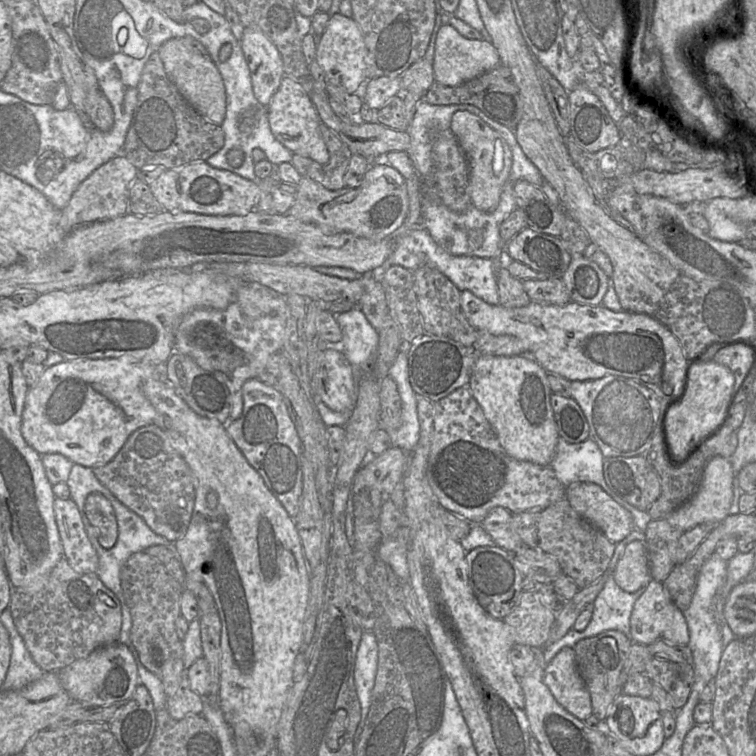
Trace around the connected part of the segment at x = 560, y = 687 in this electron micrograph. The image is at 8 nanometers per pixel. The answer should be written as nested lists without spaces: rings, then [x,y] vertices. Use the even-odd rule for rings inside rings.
[[[562,648],[544,669],[543,681],[556,701],[577,719],[592,715],[591,696],[581,678],[572,648]]]

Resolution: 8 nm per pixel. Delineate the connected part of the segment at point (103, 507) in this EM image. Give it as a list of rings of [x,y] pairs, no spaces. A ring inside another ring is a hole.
[[[92,493],[85,500],[85,512],[91,525],[99,531],[99,543],[112,548],[118,538],[118,525],[113,506],[100,493]]]

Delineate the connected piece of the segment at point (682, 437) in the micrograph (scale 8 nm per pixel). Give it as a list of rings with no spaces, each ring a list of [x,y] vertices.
[[[693,357],[688,366],[680,402],[672,406],[663,417],[663,425],[676,457],[683,457],[701,437],[720,423],[733,400],[734,384],[735,377],[730,369],[713,361],[713,357]]]

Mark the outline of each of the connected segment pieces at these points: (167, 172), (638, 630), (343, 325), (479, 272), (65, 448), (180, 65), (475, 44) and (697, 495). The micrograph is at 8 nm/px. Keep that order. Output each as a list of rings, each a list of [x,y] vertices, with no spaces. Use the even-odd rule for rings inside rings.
[[[196,161],[177,169],[165,169],[150,184],[156,199],[166,210],[180,210],[207,215],[246,215],[256,209],[260,199],[257,181],[243,178],[231,171]]]
[[[652,579],[635,602],[630,616],[630,638],[646,646],[658,640],[688,644],[689,630],[684,612],[673,603],[663,582]]]
[[[358,306],[353,307],[346,312],[333,315],[342,330],[343,336],[341,342],[343,343],[345,357],[357,374],[366,371],[378,348],[378,331],[371,326],[364,313]]]
[[[424,227],[412,231],[399,231],[393,237],[393,250],[386,259],[386,265],[399,265],[414,271],[421,267],[435,269],[446,276],[460,290],[468,290],[488,304],[500,304],[495,280],[495,265],[506,268],[514,261],[507,249],[502,249],[497,259],[481,258],[478,256],[454,256],[438,245]]]
[[[130,357],[106,358],[106,359],[81,359],[76,361],[63,361],[56,365],[46,367],[35,386],[29,388],[24,409],[22,412],[21,434],[25,441],[40,455],[59,453],[67,457],[75,464],[95,468],[110,462],[123,447],[129,436],[137,429],[154,423],[156,411],[150,401],[142,392],[142,383],[148,379],[165,380],[165,365],[151,365],[142,363]]]
[[[185,36],[164,42],[158,53],[168,77],[188,103],[207,120],[221,126],[226,116],[226,90],[223,78],[206,48],[196,39]]]
[[[449,24],[442,25],[439,29],[433,60],[434,80],[436,82],[445,86],[456,87],[497,67],[499,64],[499,54],[491,42],[484,39],[467,39]]]
[[[715,456],[708,461],[692,497],[674,510],[666,519],[682,532],[692,529],[700,524],[716,525],[730,515],[730,507],[733,501],[733,486],[735,473],[729,458]]]

